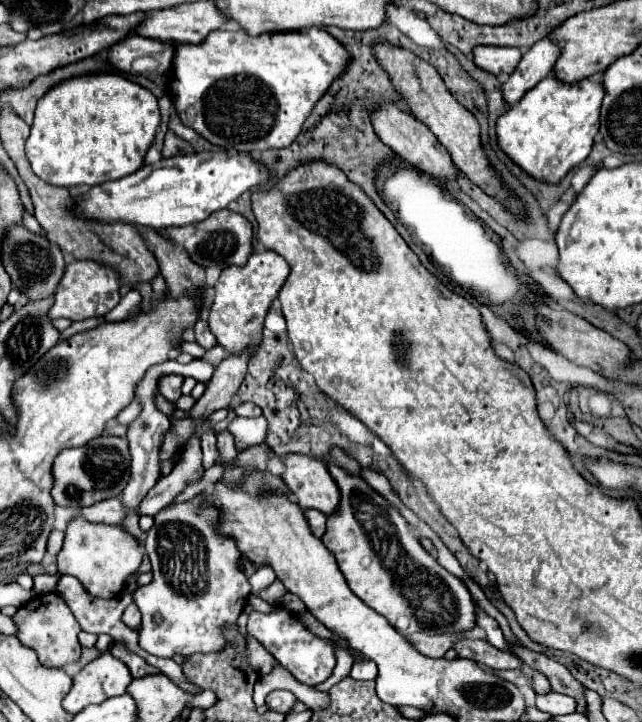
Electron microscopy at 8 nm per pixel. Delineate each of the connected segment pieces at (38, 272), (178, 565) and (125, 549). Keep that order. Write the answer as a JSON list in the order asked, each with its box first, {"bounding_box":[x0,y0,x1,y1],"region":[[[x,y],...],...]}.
[{"bounding_box":[3,225,63,299],"region":[[[13,225],[3,241],[3,265],[11,275],[13,285],[19,291],[25,291],[29,299],[41,299],[53,293],[63,277],[63,255],[61,249],[43,235],[27,231],[23,225]]]},{"bounding_box":[133,493,251,659],"region":[[[203,493],[191,501],[163,507],[155,515],[155,525],[147,531],[145,547],[153,565],[153,579],[149,585],[137,587],[133,593],[134,603],[142,615],[139,647],[151,655],[167,659],[175,655],[219,653],[219,649],[227,649],[231,643],[225,637],[225,627],[235,625],[237,629],[237,617],[247,605],[251,587],[241,571],[241,555],[235,539],[219,533],[219,507],[215,503],[207,503]]]},{"bounding_box":[57,517,143,599],"region":[[[73,517],[67,523],[63,549],[57,555],[57,565],[61,573],[77,577],[91,597],[111,599],[125,589],[127,577],[139,571],[143,561],[143,553],[139,549],[139,541],[121,525],[91,525],[91,521],[83,521],[83,517]]]}]

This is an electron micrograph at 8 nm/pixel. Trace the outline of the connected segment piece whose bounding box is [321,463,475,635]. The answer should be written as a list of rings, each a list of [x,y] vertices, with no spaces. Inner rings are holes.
[[[327,463],[327,469],[339,485],[341,503],[327,519],[327,531],[321,541],[335,555],[351,591],[381,613],[401,635],[415,631],[437,635],[473,629],[475,609],[469,589],[423,549],[405,517],[391,509],[383,495],[369,487],[363,477],[351,475],[335,463]],[[401,613],[405,613],[405,621],[397,621]]]

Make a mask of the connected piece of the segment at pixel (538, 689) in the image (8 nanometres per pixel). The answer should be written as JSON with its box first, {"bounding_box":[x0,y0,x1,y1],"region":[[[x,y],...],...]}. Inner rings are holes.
{"bounding_box":[523,667,551,693],"region":[[[523,667],[523,671],[525,673],[529,673],[529,675],[533,675],[533,691],[535,693],[549,693],[551,691],[551,687],[549,687],[549,681],[541,675],[541,673],[537,673],[537,671],[533,671],[531,667]]]}

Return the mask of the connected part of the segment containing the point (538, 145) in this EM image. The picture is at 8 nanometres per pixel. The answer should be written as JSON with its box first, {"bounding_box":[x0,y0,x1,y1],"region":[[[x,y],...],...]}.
{"bounding_box":[497,75,605,183],"region":[[[549,75],[537,83],[521,101],[497,119],[497,137],[501,149],[531,177],[547,183],[561,181],[569,169],[583,163],[599,131],[599,113],[605,97],[599,79],[581,79],[577,83],[557,81]]]}

